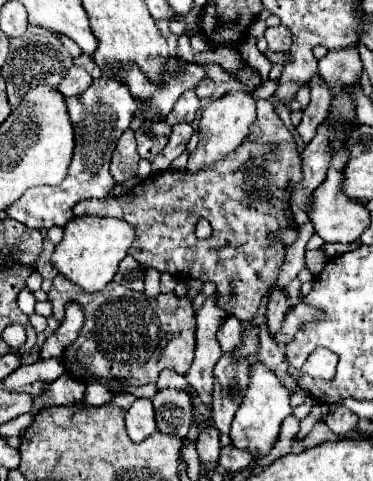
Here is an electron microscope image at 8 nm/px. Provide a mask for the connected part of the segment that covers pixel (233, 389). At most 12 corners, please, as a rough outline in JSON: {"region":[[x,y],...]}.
{"region":[[224,353],[214,367],[212,421],[220,433],[248,387],[250,361]]}

